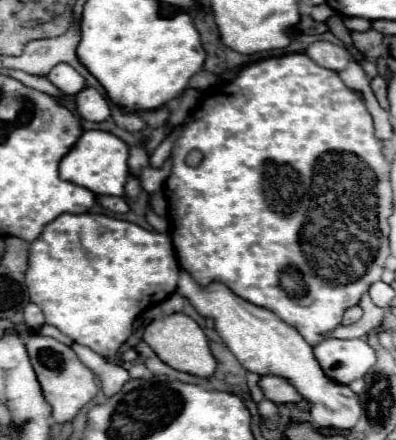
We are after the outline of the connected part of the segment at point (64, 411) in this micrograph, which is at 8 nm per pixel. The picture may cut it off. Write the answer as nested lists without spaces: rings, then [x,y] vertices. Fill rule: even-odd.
[[[47,336],[25,338],[25,348],[29,352],[31,366],[37,374],[39,384],[41,384],[43,396],[49,402],[49,406],[53,408],[53,412],[51,412],[53,420],[55,422],[73,420],[73,416],[87,402],[91,402],[91,398],[99,392],[99,386],[95,382],[95,374],[79,360],[79,356],[75,356],[75,352],[69,346],[57,342],[55,338],[47,338]]]

